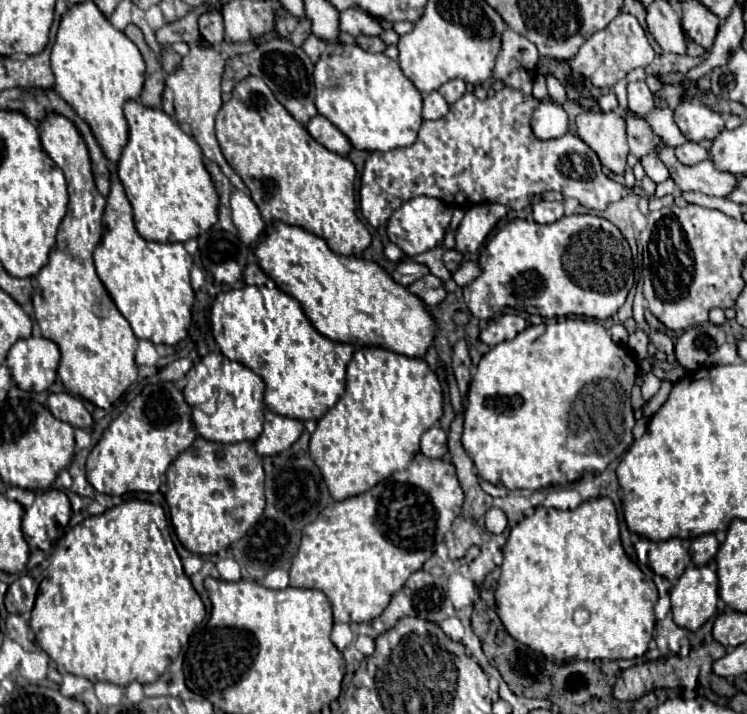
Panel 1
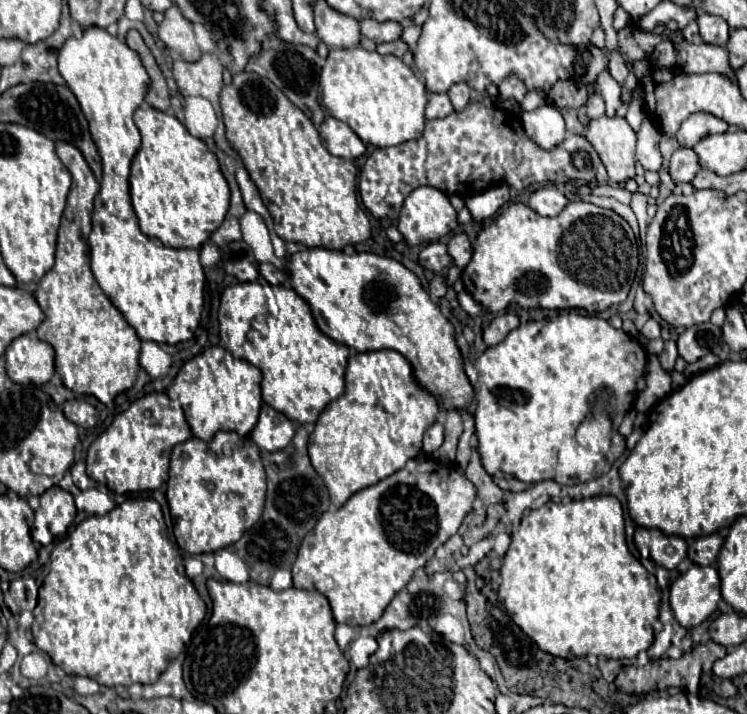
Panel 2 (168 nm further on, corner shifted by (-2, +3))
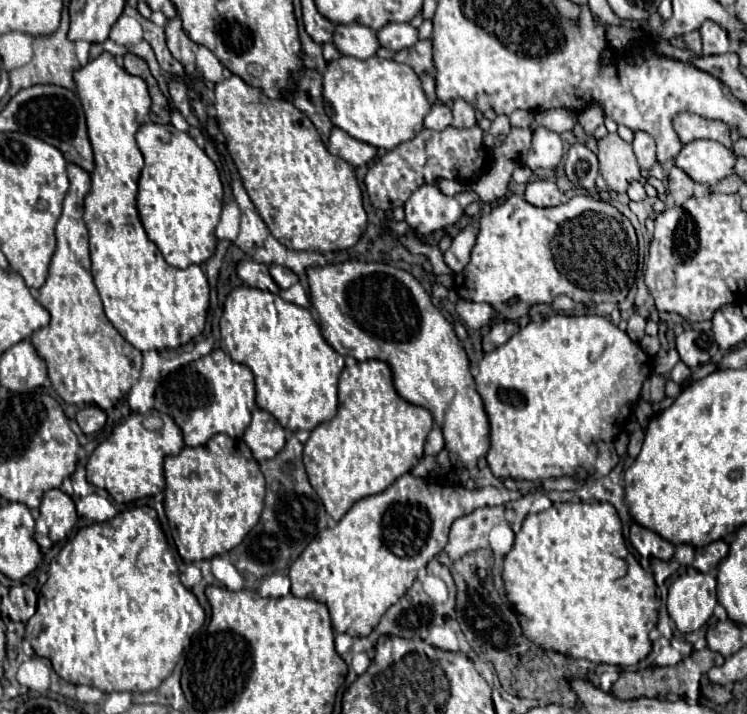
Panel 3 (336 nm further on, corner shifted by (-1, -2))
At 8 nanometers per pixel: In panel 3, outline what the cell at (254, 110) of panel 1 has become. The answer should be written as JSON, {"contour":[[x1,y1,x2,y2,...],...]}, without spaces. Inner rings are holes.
{"contour":[[239,77,225,79,215,87,217,125,227,139,227,151,235,161,243,187,249,193,269,231,285,245,297,251,343,251,353,247,365,231,367,215,363,195,355,179,355,169,327,151,315,125,289,101,269,99,261,89,249,87]]}

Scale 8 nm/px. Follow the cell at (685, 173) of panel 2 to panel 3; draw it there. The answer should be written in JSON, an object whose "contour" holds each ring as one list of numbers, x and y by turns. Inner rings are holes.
{"contour":[[671,167,669,171,669,193,679,197,700,197,712,193,711,186,691,181,691,177,679,167]]}

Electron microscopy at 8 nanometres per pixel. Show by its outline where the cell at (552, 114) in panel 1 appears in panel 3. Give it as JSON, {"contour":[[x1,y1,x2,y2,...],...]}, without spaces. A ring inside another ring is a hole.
{"contour":[[543,127,535,129,533,143,531,143,529,157,527,157,527,167,529,169,537,169,537,167,553,169,561,163,561,157,563,157,561,137]]}

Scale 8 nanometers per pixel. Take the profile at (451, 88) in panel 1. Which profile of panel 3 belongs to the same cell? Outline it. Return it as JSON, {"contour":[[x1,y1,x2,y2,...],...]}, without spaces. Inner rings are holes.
{"contour":[[455,99,451,103,451,111,453,111,453,127,457,127,457,129,473,127,477,123,473,107,467,101,463,101,463,99]]}

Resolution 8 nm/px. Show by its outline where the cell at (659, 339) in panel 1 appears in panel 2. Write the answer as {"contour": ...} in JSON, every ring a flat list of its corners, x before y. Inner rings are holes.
{"contour":[[672,340,664,342,664,352,662,352,662,356,660,356,660,362,662,362,664,370,670,371,674,369,676,356,678,356,678,352,676,352,676,344,674,344]]}

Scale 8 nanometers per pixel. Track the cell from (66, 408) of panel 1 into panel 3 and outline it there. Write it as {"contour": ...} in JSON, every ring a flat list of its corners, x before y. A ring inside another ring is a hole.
{"contour":[[91,405,91,407,81,409,81,411,77,413,75,421,77,421,79,429,81,429,85,435,89,435,89,433,99,431,99,429,105,425,107,415,105,415,105,411,103,411,103,409,99,409,99,407,93,407,93,405]]}

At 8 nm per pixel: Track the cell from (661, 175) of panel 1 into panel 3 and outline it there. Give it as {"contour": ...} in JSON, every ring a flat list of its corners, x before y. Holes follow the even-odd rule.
{"contour":[[637,131,635,139,633,139,633,149,635,149,635,155,639,159,639,167,651,169,655,163,655,141,653,141,653,137,643,133,643,131]]}

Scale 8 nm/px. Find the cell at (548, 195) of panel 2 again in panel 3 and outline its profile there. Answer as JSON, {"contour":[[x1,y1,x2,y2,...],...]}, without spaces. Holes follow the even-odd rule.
{"contour":[[537,179,527,183,525,199,535,207,555,207,565,201,565,195,557,189,553,179]]}

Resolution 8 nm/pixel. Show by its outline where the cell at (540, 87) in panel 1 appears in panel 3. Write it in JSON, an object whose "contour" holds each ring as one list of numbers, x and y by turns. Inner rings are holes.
{"contour":[[513,111,509,115,509,121,513,127,521,127,521,129,527,129,533,121,533,113,531,111]]}

